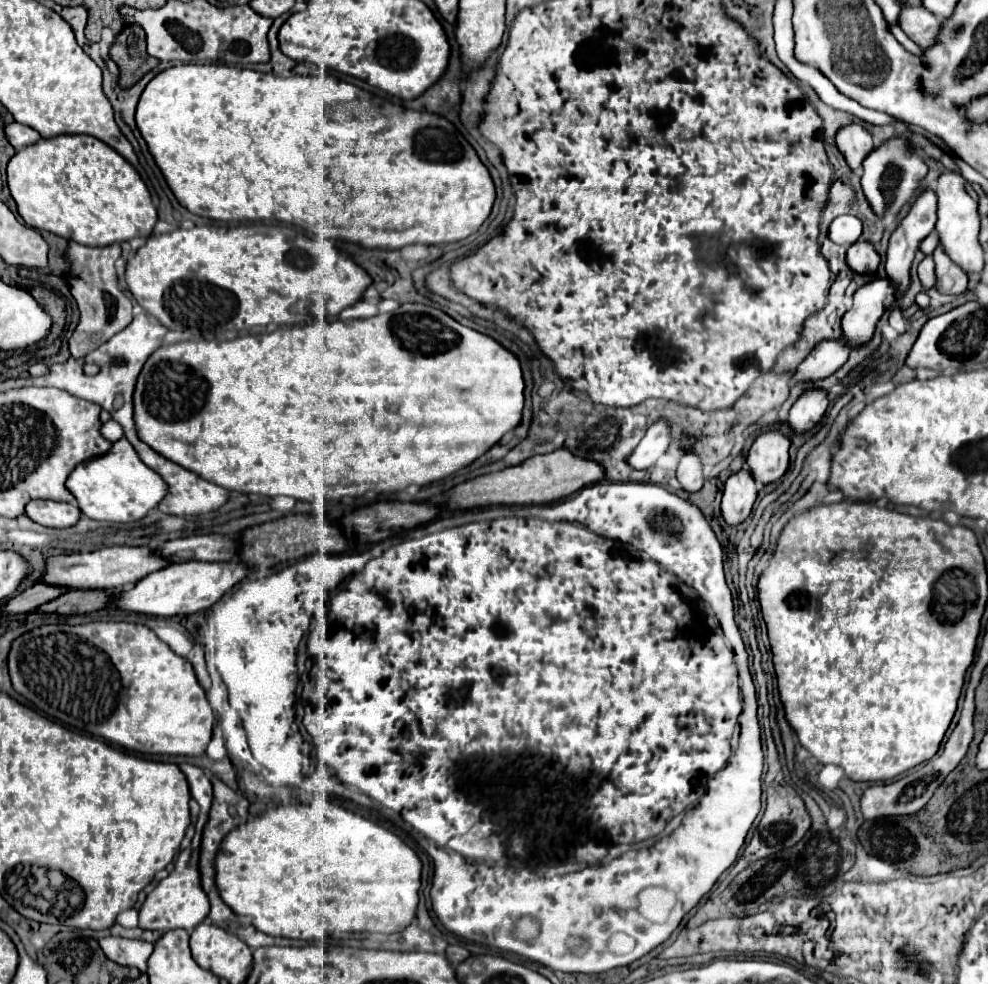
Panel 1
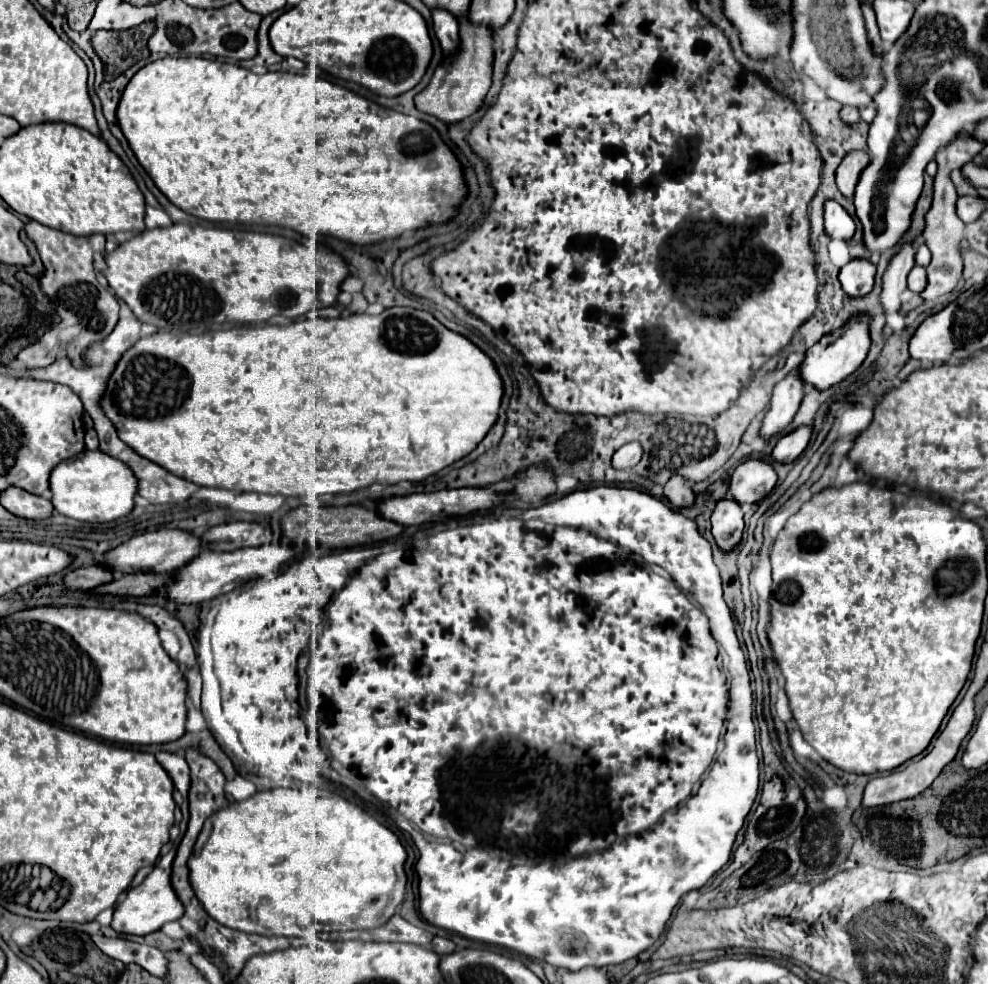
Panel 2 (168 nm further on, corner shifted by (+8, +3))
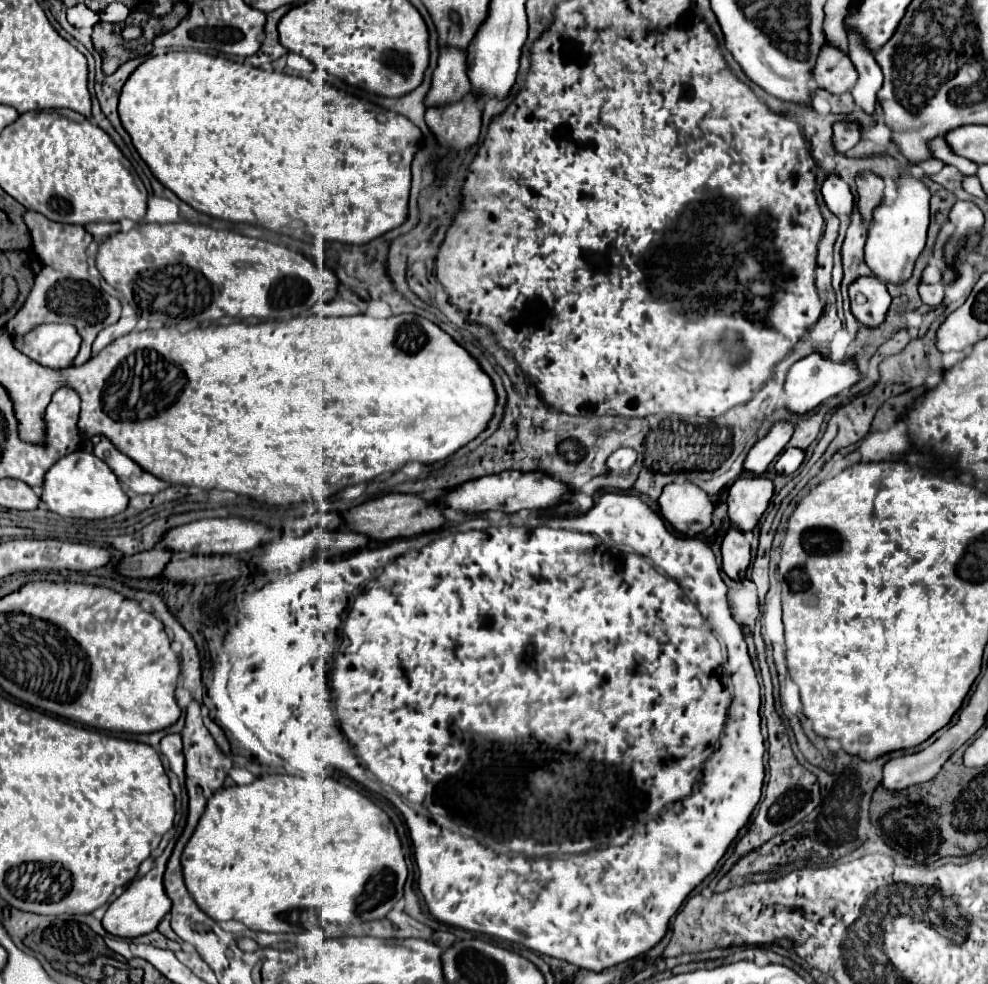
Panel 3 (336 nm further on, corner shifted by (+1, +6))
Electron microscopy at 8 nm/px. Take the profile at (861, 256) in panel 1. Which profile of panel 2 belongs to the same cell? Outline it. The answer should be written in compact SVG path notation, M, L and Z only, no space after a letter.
M851 260L841 268L839 282L847 296L865 296L873 290L875 284L875 266L869 260Z

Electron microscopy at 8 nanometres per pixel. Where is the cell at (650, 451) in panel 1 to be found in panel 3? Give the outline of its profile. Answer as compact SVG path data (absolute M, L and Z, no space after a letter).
M622 447L622 449L614 451L614 453L608 457L608 461L606 461L606 465L608 465L610 471L628 469L628 467L634 465L634 463L636 463L636 451L630 449L630 447Z

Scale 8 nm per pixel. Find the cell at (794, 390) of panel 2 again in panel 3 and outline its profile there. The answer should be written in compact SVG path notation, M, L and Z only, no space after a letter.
M778 419L772 423L772 427L768 429L768 433L764 435L764 439L756 441L756 445L750 449L748 457L746 457L746 471L760 475L766 471L766 467L770 465L770 461L786 447L786 443L790 441L794 433L794 423L790 423L788 419Z

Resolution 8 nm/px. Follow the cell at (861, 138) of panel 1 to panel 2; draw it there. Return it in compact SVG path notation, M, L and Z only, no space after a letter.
M855 152L855 154L847 154L847 158L843 158L843 162L837 170L837 186L845 198L853 200L855 186L859 182L861 172L867 168L867 164L869 164L867 152Z

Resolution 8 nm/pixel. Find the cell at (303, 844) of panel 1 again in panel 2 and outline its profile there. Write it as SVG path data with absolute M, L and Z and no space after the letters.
M303 786L303 790L295 790L295 788L261 790L247 800L233 802L231 806L221 808L215 814L211 814L203 824L203 830L193 846L193 854L189 856L187 866L189 866L189 884L191 884L197 900L201 902L203 910L219 924L233 928L233 930L249 932L249 934L261 934L261 936L299 936L299 930L307 928L307 926L313 926L319 932L383 926L395 914L397 906L403 902L403 888L407 882L407 876L403 870L405 858L407 858L407 854L405 854L405 848L401 846L399 838L389 828L381 826L363 808L349 804L345 798L337 796L335 792L329 792L323 788L313 788L313 786Z

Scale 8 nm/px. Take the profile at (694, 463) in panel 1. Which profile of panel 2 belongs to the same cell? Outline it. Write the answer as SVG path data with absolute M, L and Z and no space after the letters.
M679 474L665 484L665 498L675 508L689 508L695 504L695 492L687 488L687 480L683 480Z

